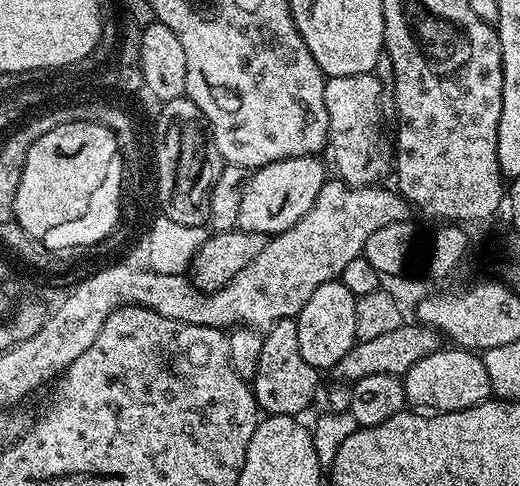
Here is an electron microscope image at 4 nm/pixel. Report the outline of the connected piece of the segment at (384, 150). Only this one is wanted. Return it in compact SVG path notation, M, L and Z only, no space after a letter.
M364 72L363 74L347 74L346 76L331 76L331 77L328 77L328 79L326 79L324 81L324 84L323 84L323 95L325 97L325 109L327 110L327 122L329 123L329 134L328 134L328 137L327 137L327 152L328 152L328 155L330 155L330 154L333 155L333 164L334 164L335 167L337 167L336 175L338 177L340 177L340 179L344 180L345 183L348 184L349 187L351 187L351 188L371 188L371 187L380 185L382 183L382 181L384 181L384 180L381 180L381 179L383 179L384 176L388 174L388 172L389 172L389 175L390 175L391 169L394 167L394 164L395 164L395 156L394 156L394 153L391 151L391 144L390 144L390 152L389 152L389 144L388 144L387 141L385 141L384 134L381 133L381 95L383 95L383 89L381 87L381 83L379 83L377 81L376 75L374 75L373 72Z

